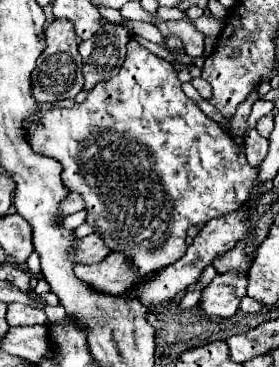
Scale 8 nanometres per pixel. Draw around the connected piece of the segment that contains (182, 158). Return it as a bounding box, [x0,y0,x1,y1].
[25,44,257,276]

